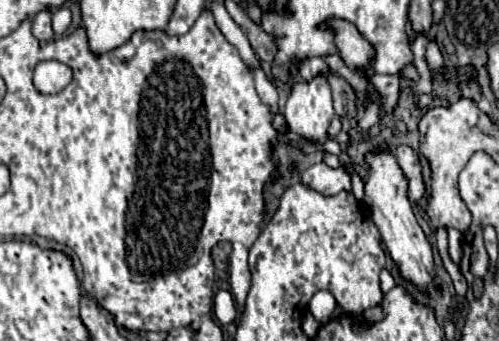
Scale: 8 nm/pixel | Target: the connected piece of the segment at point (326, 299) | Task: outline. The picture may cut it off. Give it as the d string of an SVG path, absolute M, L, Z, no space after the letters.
M317 291L313 295L313 299L309 301L309 311L321 323L325 323L329 319L329 315L333 313L335 307L337 307L337 301L335 301L335 297L329 291Z

